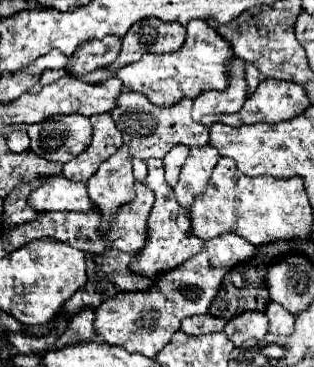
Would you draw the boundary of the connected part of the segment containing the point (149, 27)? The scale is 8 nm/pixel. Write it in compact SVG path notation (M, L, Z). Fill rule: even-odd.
M145 19L141 23L135 23L131 33L127 33L127 37L123 39L123 45L121 45L121 53L111 65L97 69L95 73L87 73L79 79L85 83L91 83L91 85L99 85L99 83L107 81L107 73L115 75L117 69L139 61L143 51L171 53L171 51L177 51L183 45L183 41L185 41L183 25L171 25L171 23L163 23L163 21L155 21L155 19Z

